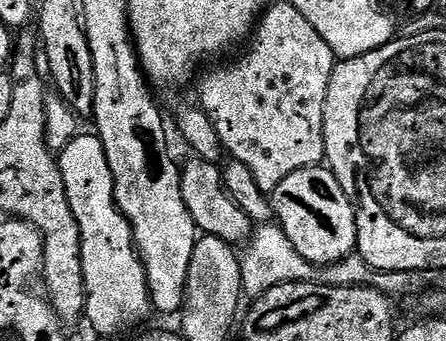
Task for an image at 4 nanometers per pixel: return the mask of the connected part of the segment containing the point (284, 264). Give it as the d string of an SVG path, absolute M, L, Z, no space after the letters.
M259 225L246 244L241 255L241 283L251 297L264 295L282 283L324 283L330 287L375 287L388 297L395 297L398 291L415 291L419 283L410 271L375 271L357 253L346 255L339 263L329 263L322 267L301 257L297 249L293 249L293 241L285 237L283 230L277 225Z

